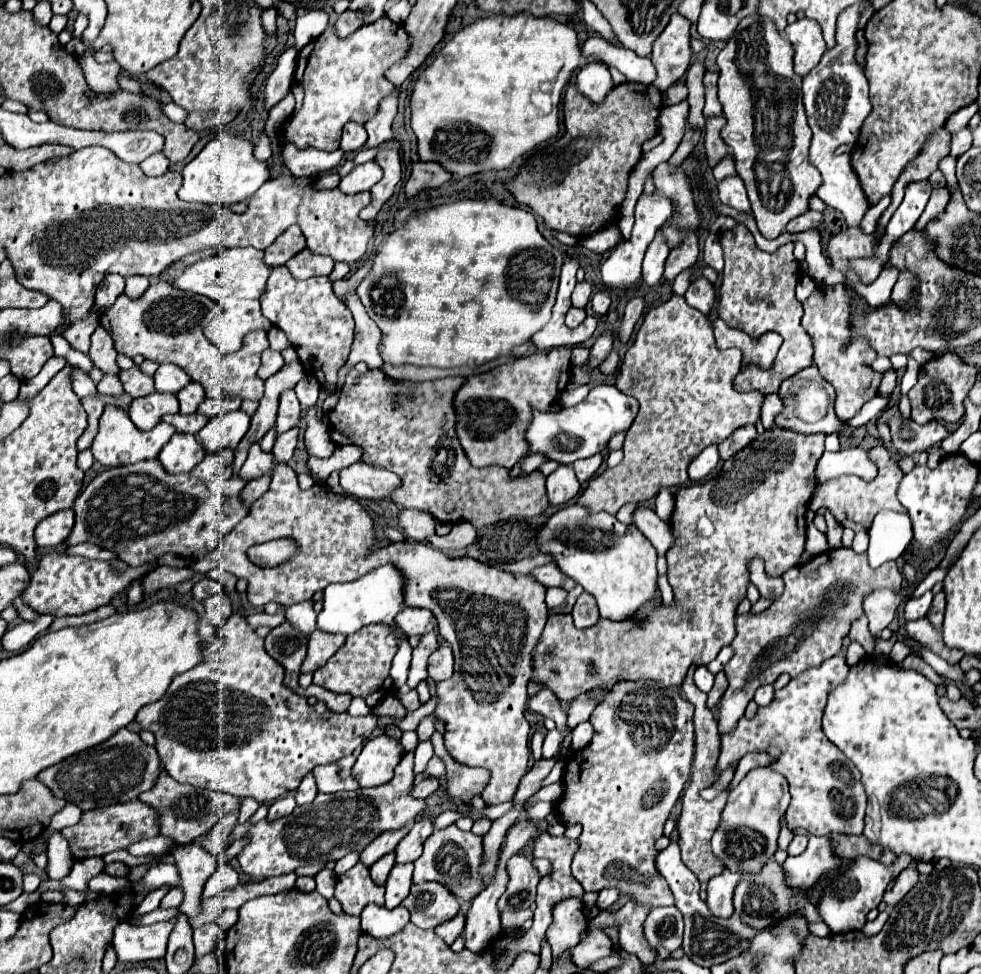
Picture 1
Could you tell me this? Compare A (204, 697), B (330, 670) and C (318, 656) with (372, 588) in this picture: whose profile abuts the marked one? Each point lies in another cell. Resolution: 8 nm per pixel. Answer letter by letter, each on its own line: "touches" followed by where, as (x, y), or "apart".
A: apart
B: touches (368, 624)
C: touches (330, 633)

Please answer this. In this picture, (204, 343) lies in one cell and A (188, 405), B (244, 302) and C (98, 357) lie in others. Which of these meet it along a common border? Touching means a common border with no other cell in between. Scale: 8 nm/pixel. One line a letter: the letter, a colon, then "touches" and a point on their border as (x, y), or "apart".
A: touches (200, 384)
B: touches (214, 319)
C: touches (111, 337)

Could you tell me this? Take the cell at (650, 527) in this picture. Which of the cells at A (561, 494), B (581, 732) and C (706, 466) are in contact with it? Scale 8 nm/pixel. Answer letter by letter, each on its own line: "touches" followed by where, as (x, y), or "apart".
A: apart
B: apart
C: apart

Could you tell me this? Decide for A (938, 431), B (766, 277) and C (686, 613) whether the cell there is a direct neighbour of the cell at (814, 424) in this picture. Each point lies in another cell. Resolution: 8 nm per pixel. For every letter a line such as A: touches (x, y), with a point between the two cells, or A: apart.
A: apart
B: touches (791, 376)
C: touches (798, 432)

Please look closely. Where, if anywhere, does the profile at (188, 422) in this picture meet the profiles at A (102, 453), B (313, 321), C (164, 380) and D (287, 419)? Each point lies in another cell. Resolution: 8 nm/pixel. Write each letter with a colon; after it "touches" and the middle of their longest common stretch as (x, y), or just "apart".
A: touches (169, 424)
B: apart
C: apart
D: apart

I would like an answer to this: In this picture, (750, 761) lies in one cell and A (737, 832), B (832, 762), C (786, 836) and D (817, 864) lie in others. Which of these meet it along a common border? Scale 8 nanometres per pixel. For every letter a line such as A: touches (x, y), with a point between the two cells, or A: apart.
A: touches (746, 774)
B: touches (757, 752)
C: apart
D: apart

